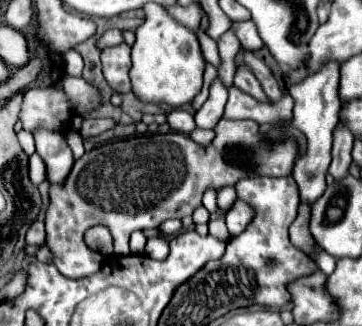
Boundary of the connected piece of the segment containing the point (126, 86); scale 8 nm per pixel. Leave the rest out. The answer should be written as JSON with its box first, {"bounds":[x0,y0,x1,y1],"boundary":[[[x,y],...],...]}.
{"bounds":[101,43,131,93],"boundary":[[[121,43],[117,47],[103,49],[101,61],[103,61],[103,75],[107,83],[117,93],[129,93],[131,91],[131,81],[129,81],[131,47],[127,43]]]}

